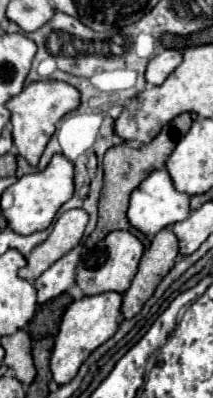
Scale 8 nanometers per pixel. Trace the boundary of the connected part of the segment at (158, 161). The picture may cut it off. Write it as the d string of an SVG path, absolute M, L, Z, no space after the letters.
M193 112L177 116L159 132L159 136L153 142L149 142L137 150L127 148L125 144L109 148L109 152L103 158L105 186L101 190L101 200L99 200L99 222L97 222L97 228L93 230L93 234L87 238L87 246L95 246L113 230L129 230L131 228L131 224L127 220L129 194L133 192L133 188L137 188L137 184L141 184L141 180L145 180L145 176L149 176L153 170L159 170L165 166L165 160L169 158L169 154L173 152L177 142L189 132L195 118L197 118L197 114L193 114Z

